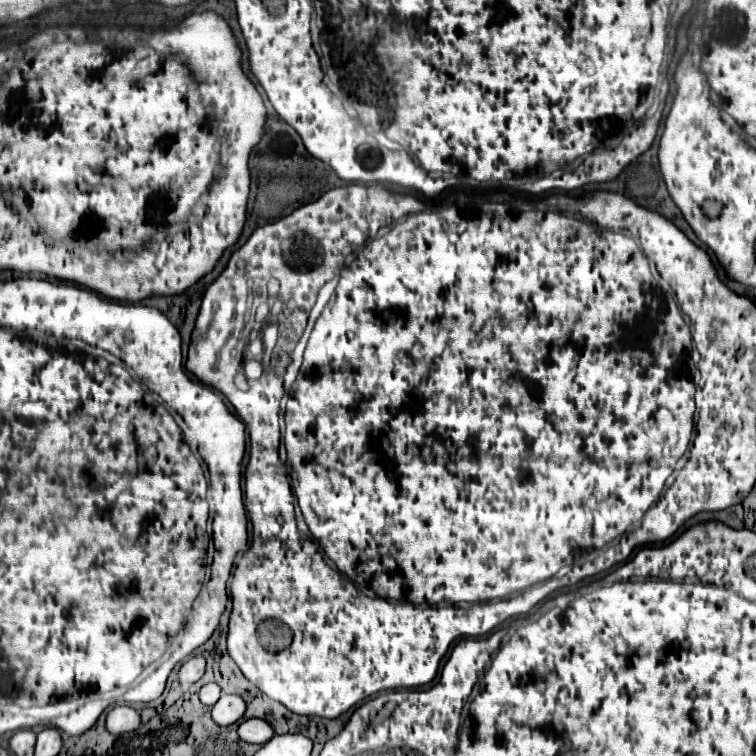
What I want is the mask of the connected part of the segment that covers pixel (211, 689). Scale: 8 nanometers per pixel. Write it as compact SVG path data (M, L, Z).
M206 684L202 690L200 690L200 700L208 706L214 706L220 698L220 686L218 684Z

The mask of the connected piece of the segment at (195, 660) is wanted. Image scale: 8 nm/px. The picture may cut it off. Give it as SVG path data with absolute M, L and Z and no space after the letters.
M196 654L182 664L182 668L178 672L178 680L182 684L194 684L202 678L204 670L206 670L206 658L202 654Z

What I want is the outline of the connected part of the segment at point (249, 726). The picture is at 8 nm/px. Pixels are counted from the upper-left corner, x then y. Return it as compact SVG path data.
M250 718L244 720L238 728L238 734L244 742L252 742L252 744L264 744L274 736L274 728L270 722L262 720L262 718Z

